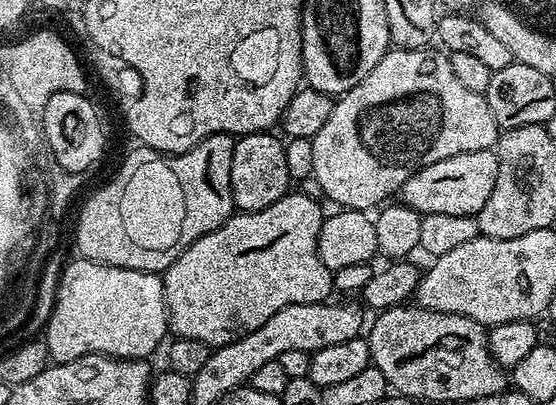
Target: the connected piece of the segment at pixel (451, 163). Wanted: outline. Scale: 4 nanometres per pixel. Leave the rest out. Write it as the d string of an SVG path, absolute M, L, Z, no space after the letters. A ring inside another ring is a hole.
M485 148L472 150L464 154L456 154L452 158L444 158L440 162L432 162L432 166L424 166L400 190L401 203L409 208L428 214L464 214L477 217L478 212L492 195L492 186L496 186L498 173L497 151Z

